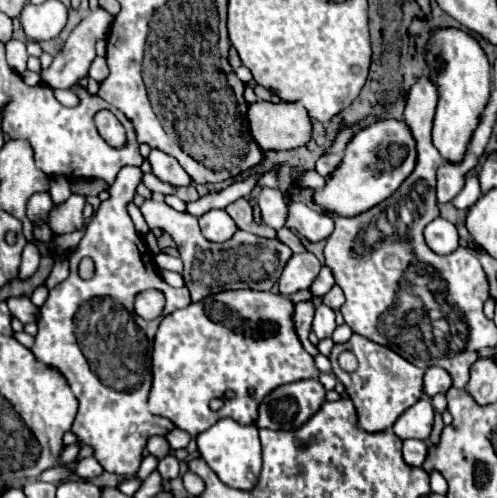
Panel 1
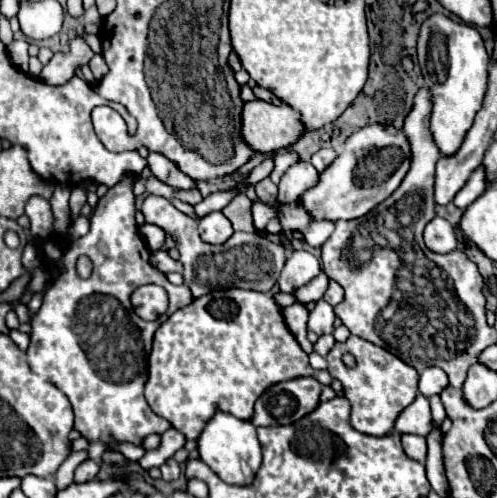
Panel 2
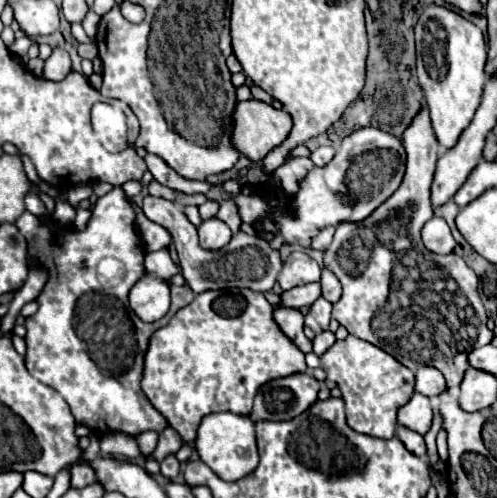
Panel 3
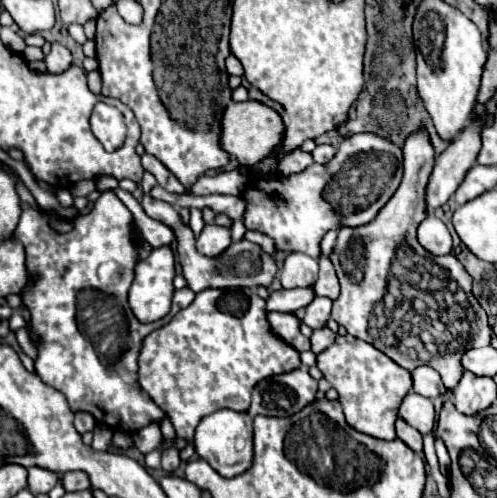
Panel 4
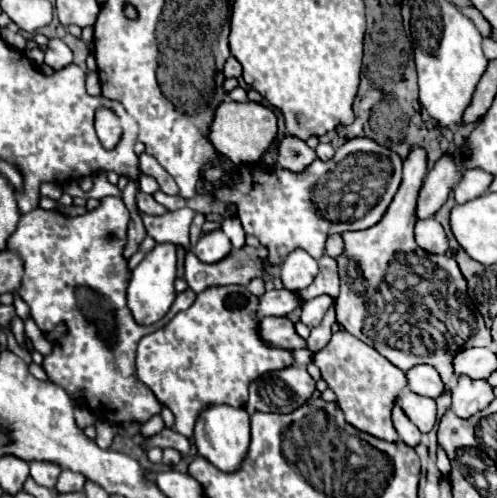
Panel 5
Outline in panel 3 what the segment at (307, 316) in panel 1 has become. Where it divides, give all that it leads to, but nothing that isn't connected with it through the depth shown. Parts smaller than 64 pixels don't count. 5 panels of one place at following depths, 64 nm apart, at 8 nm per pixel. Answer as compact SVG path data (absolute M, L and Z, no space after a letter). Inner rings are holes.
M278 308L274 310L274 320L282 328L282 332L304 352L312 352L312 342L304 336L304 316L296 308Z

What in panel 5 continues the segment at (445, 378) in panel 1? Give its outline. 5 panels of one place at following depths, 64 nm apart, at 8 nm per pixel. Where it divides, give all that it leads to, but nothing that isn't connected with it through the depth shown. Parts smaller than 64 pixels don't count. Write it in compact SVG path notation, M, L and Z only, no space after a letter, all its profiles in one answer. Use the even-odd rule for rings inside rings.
M420 364L412 370L408 370L408 388L420 396L428 396L428 398L436 398L444 392L444 384L440 380L440 374L436 372L436 368L428 366L428 364Z

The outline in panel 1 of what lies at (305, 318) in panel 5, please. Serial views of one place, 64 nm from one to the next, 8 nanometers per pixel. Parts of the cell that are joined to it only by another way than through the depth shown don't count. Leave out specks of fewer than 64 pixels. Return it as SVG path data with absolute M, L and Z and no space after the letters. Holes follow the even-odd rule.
M320 304L320 306L316 308L316 316L314 316L314 322L312 322L314 334L316 334L320 340L322 340L322 338L330 338L332 332L334 332L334 328L336 328L334 312L332 312L328 306Z

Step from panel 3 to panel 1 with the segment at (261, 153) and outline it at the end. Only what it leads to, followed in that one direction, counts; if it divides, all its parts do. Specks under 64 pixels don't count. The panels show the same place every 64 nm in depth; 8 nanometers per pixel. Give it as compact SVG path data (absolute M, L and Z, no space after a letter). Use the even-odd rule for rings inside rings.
M258 100L248 108L250 132L252 138L260 144L262 150L292 150L304 146L312 136L312 120L308 110L300 102L264 102Z

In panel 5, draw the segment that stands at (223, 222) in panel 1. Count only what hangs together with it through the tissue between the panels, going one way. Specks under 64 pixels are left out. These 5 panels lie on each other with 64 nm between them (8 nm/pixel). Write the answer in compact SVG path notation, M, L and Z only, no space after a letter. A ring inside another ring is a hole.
M212 230L200 236L198 244L192 248L192 252L196 252L196 256L208 264L222 260L224 256L228 256L230 250L232 250L232 244L222 230Z

